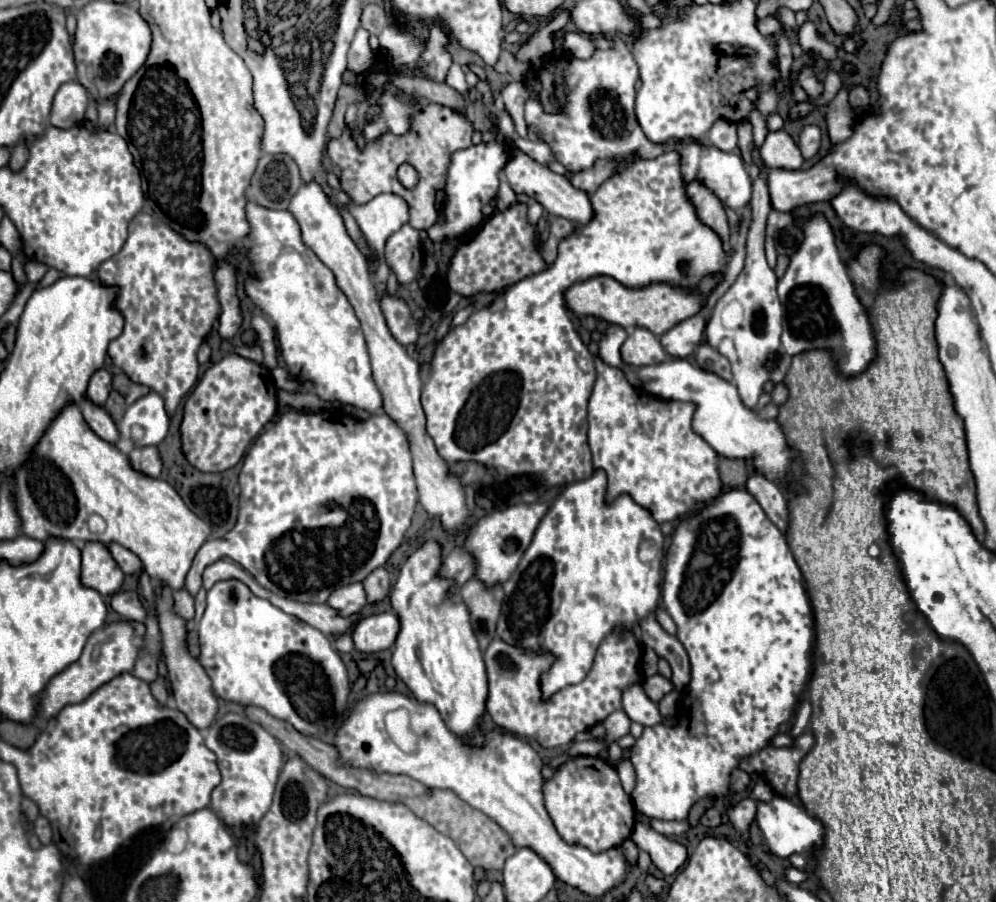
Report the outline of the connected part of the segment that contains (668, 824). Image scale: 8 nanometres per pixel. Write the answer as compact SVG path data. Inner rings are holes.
M640 812L636 813L635 821L646 821L645 823L652 826L656 832L670 837L680 836L690 828L687 820L680 822L655 820L644 816Z

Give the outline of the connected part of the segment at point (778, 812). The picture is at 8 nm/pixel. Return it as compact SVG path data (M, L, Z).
M774 796L770 802L758 802L756 822L768 844L768 850L774 856L788 858L794 852L796 854L812 854L812 850L822 846L822 834L824 834L822 824L816 818L812 818L802 806L796 806L792 800L786 800L782 796Z

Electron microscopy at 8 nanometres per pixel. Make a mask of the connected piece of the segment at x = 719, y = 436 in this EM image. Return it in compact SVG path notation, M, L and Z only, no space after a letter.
M682 358L654 366L640 366L636 378L652 396L658 396L662 400L688 400L696 404L692 430L698 436L702 436L718 454L726 458L744 458L748 464L752 464L754 470L784 488L782 480L786 478L796 452L786 444L782 428L778 428L776 420L762 420L758 412L748 410L742 404L734 384L722 380L712 372L700 370L698 366L692 366L688 360Z

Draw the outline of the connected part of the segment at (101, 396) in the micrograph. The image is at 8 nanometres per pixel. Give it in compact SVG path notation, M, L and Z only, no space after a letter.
M104 368L96 370L92 374L92 378L88 382L88 390L86 390L86 394L90 396L90 400L94 400L96 404L102 406L106 402L108 394L110 394L110 390L112 390L112 384L110 382L112 382L112 376Z

